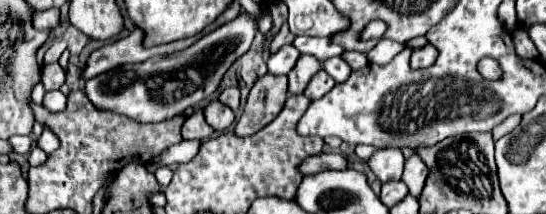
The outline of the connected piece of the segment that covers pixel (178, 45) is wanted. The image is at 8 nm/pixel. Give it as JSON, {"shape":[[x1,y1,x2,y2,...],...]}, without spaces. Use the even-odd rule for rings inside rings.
{"shape":[[134,30,130,32,126,38,120,38,108,46,102,46,98,50,94,50,86,62,86,68,82,70,82,78,90,80,96,78,102,72,108,72,116,66,128,64,128,62,140,62,140,60,148,60,152,56,166,56,172,52,178,52,186,46,190,46,194,40,198,40,200,36,204,36,206,32,194,36,194,38,186,38,186,40,178,40,178,42,170,42,170,44,160,44,160,46,152,46,152,48,144,48,142,46,142,30]]}

